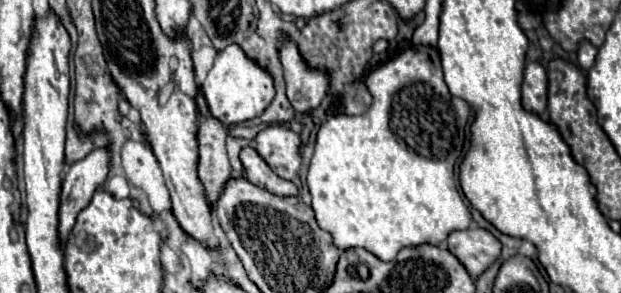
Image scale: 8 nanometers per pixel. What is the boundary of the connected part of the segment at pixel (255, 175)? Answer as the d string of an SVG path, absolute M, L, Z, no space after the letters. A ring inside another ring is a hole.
M250 146L244 148L240 154L240 160L244 164L246 178L252 184L256 184L256 186L260 186L276 196L298 196L298 186L294 182L284 180L278 174L274 174L254 148L250 148Z

